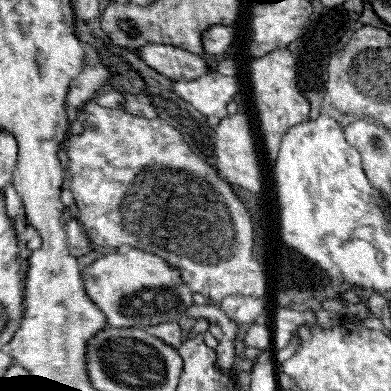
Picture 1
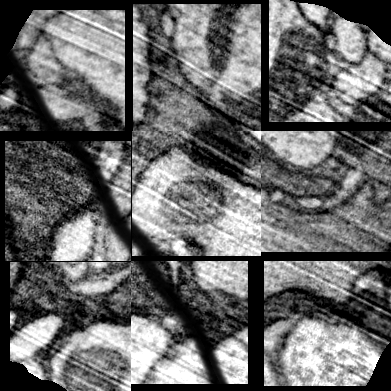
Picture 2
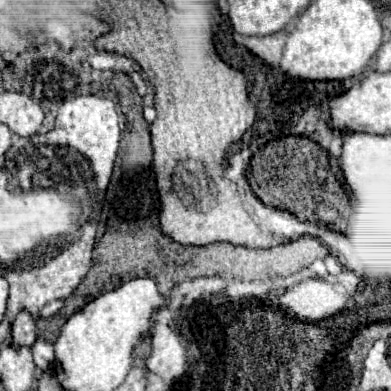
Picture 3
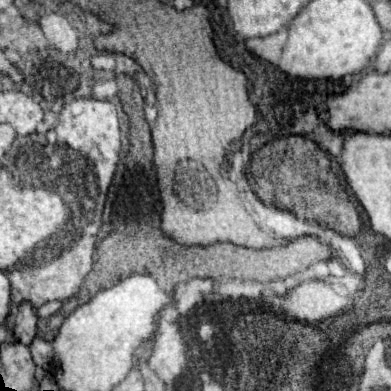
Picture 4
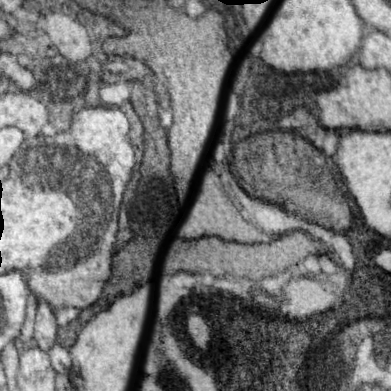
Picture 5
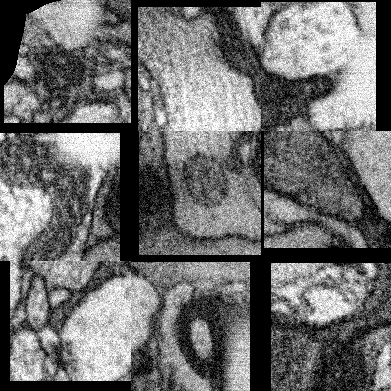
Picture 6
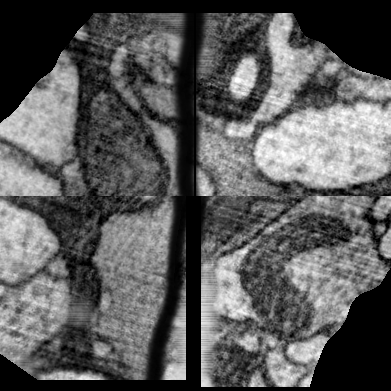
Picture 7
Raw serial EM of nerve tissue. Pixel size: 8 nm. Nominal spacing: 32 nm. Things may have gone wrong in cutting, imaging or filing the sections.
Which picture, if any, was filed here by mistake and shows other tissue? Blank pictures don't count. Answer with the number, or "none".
1

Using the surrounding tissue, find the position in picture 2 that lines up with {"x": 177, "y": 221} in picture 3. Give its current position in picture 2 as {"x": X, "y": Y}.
{"x": 174, "y": 168}

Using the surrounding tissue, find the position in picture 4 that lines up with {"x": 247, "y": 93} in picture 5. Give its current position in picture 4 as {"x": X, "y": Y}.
{"x": 264, "y": 100}

